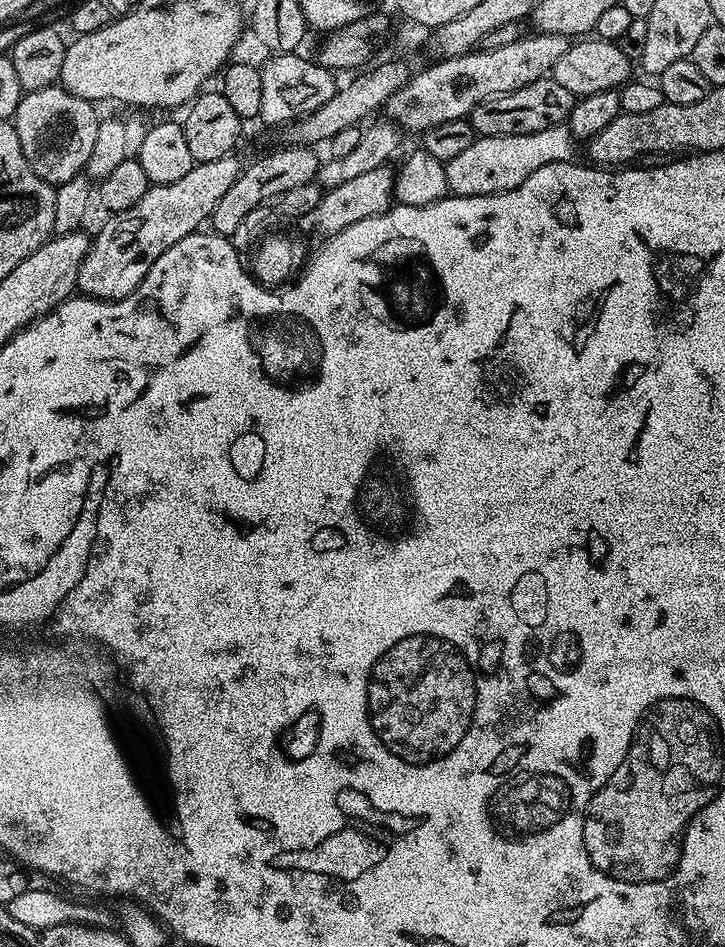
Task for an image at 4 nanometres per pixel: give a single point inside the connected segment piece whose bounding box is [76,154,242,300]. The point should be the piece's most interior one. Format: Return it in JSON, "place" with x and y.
{"place":[130,242]}

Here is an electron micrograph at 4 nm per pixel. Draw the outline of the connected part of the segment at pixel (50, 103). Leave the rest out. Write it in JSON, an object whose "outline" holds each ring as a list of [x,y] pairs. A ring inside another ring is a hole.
{"outline":[[[59,86],[21,95],[14,123],[18,130],[18,142],[22,142],[22,154],[26,154],[26,160],[38,178],[59,186],[87,169],[101,122],[101,117],[96,116],[96,108],[93,101],[78,98]]]}

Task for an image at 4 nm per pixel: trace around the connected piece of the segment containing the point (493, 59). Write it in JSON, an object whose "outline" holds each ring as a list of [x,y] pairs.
{"outline":[[[537,31],[535,35],[521,35],[518,42],[510,42],[510,46],[502,46],[499,50],[477,50],[458,58],[437,59],[429,68],[411,75],[405,86],[390,97],[386,105],[387,115],[401,129],[408,131],[409,128],[416,134],[422,134],[427,128],[442,126],[442,122],[471,117],[474,106],[486,98],[545,79],[551,73],[554,62],[566,54],[570,40],[562,34],[549,32]]]}

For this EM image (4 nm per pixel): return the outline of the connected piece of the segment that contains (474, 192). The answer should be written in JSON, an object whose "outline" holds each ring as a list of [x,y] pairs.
{"outline":[[[556,124],[553,128],[538,130],[534,134],[514,134],[513,136],[482,136],[475,140],[458,158],[446,161],[446,182],[448,191],[454,196],[485,196],[514,190],[542,166],[571,161],[574,137],[571,128]]]}

